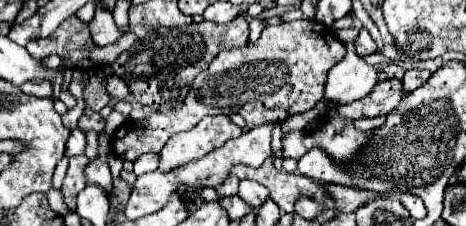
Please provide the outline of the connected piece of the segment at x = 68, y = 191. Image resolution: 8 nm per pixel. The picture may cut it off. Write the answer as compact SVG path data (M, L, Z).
M85 154L69 158L69 170L67 170L67 176L63 180L61 192L63 192L65 202L67 202L67 206L71 210L75 210L75 198L77 198L77 194L87 186L87 178L85 178L85 166L87 164L89 164L89 160L87 160Z

